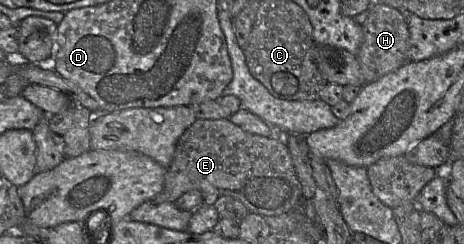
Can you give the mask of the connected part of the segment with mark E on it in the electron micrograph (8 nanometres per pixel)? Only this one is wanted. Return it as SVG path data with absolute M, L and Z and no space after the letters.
M197 119L179 138L175 155L167 169L162 191L153 199L157 204L175 203L180 196L191 190L204 194L230 196L245 205L249 213L263 217L281 216L301 207L302 186L294 169L287 145L274 137L251 134L229 119Z

